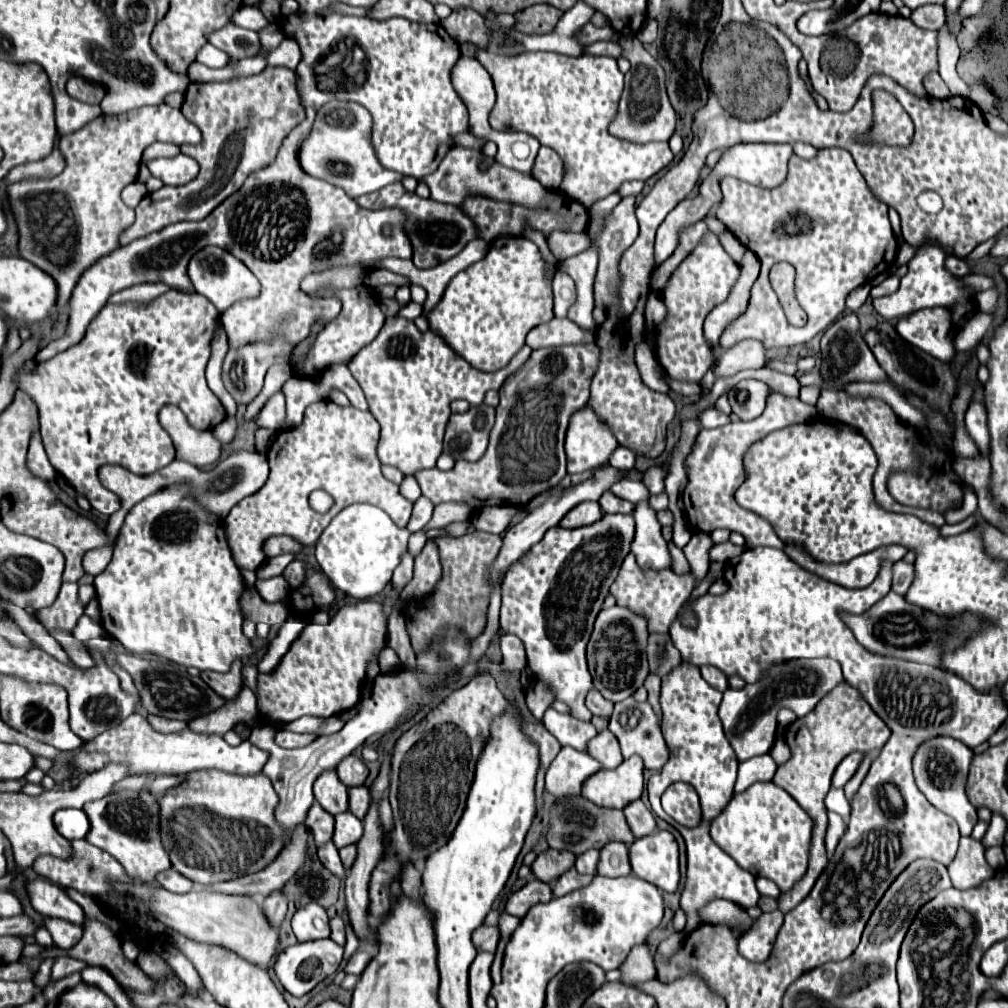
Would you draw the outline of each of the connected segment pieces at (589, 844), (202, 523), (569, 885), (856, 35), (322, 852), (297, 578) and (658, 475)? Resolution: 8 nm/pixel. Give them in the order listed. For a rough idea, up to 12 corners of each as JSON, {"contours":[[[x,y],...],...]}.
{"contours":[[[585,797],[549,811],[547,843],[575,855],[635,841],[623,811]],[[187,487],[127,513],[95,577],[135,655],[255,653],[223,523]],[[577,869],[563,873],[553,885],[553,895],[563,897],[591,883],[591,875]],[[871,13],[839,35],[803,35],[809,77],[847,113],[865,81],[915,95],[937,69],[935,31]],[[333,841],[317,847],[321,863],[333,875],[347,875]],[[295,561],[285,569],[283,577],[291,587],[305,579],[305,563]],[[663,465],[649,467],[641,481],[653,495],[663,493]]]}

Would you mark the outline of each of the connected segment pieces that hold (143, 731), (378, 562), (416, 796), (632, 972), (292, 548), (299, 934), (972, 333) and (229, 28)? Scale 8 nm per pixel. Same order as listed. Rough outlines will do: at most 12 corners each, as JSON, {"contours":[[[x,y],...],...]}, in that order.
{"contours":[[[127,717],[67,759],[71,779],[107,763],[129,775],[255,775],[267,753],[219,735],[159,733]],[[355,503],[321,533],[333,585],[369,599],[391,581],[411,531]],[[483,671],[397,739],[395,829],[369,881],[449,841],[505,695]],[[649,947],[631,949],[619,965],[621,981],[639,985],[655,979]],[[269,537],[263,545],[267,557],[299,553],[303,549],[291,537]],[[317,903],[291,919],[297,941],[329,937],[329,917]],[[975,313],[959,329],[957,351],[975,349],[993,327],[993,317]],[[237,25],[209,33],[209,43],[237,59],[259,51],[257,35]]]}

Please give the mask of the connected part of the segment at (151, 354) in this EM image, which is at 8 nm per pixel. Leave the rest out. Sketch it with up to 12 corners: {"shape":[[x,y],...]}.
{"shape":[[175,289],[105,305],[19,377],[49,463],[93,509],[97,471],[173,461],[157,419],[225,419],[205,381],[219,311]]}

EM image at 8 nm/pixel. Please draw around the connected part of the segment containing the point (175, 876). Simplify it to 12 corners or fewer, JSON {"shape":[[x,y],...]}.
{"shape":[[175,869],[155,879],[171,893],[187,893],[193,883]]}

